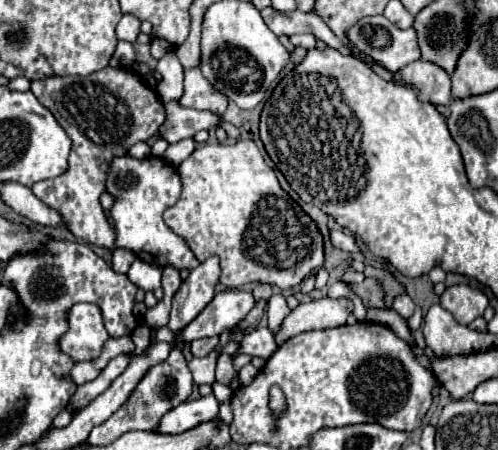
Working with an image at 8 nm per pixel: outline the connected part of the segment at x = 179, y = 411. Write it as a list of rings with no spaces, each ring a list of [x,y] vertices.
[[[215,395],[201,397],[197,401],[185,401],[177,409],[171,409],[163,419],[161,425],[155,429],[157,433],[183,433],[187,429],[193,429],[201,423],[213,421],[219,415],[219,403]]]

